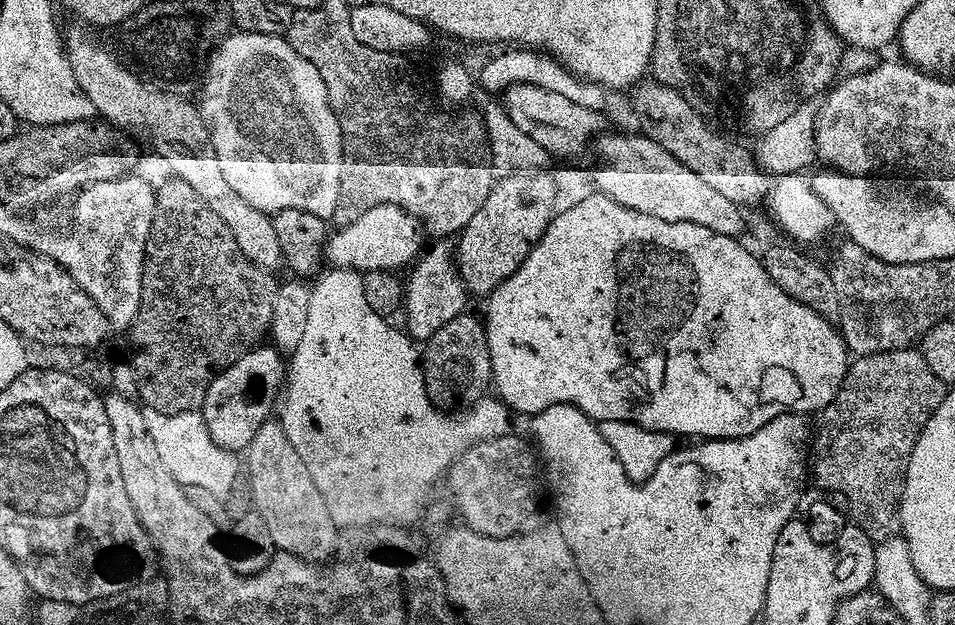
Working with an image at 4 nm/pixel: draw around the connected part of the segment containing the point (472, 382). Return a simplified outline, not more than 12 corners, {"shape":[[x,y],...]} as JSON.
{"shape":[[461,314],[422,344],[428,397],[448,410],[484,399],[483,319]]}

